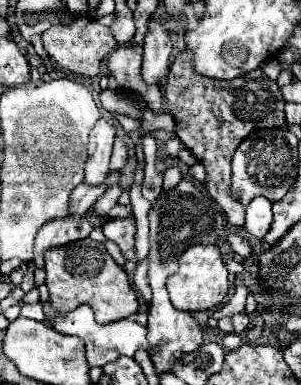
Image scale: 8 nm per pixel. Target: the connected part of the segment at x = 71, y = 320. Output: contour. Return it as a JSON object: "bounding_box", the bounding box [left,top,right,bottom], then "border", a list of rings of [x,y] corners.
{"bounding_box":[43,301,153,367],"border":[[[49,301],[43,303],[43,313],[45,317],[53,323],[53,329],[57,329],[59,333],[65,333],[65,335],[77,335],[79,339],[85,341],[85,357],[87,357],[87,363],[89,367],[103,367],[107,363],[113,363],[117,361],[121,355],[125,357],[133,357],[137,353],[139,347],[143,347],[147,353],[153,351],[153,347],[149,345],[147,341],[147,327],[139,325],[137,321],[133,319],[119,319],[115,323],[107,323],[107,325],[99,325],[95,319],[93,319],[93,311],[89,305],[79,305],[75,307],[73,311],[67,311],[67,313],[59,313]]]}

